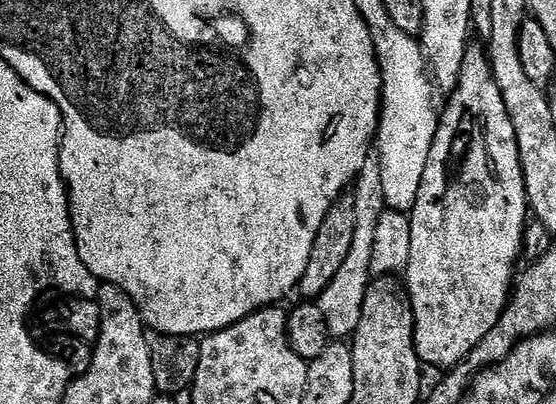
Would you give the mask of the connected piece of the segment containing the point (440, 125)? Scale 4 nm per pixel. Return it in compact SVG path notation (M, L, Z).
M484 45L466 46L461 75L448 98L449 103L446 106L444 103L439 114L427 168L423 168L419 196L409 214L411 256L403 271L413 309L413 342L417 345L417 355L422 363L429 365L430 362L440 368L459 365L501 319L518 273L516 262L525 238L525 221L531 218L515 124L511 122Z

